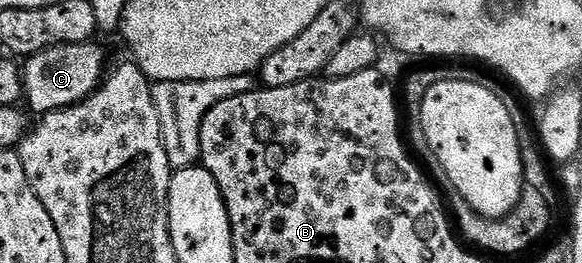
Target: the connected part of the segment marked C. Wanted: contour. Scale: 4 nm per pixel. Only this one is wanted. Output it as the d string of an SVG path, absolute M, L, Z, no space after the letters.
M97 42L51 46L28 57L24 64L23 100L24 103L29 103L37 114L57 112L61 108L73 108L82 104L107 75L105 52Z

